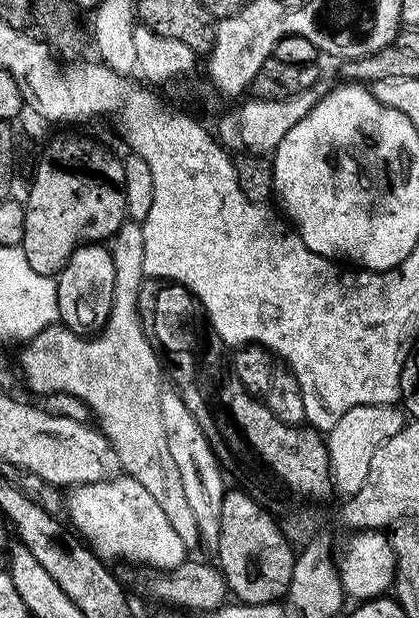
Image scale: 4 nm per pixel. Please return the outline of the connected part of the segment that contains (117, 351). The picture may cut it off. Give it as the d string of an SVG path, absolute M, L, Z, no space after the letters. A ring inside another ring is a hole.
M125 221L112 239L112 250L116 255L118 277L114 280L114 303L110 318L105 328L93 336L74 334L67 326L55 324L21 347L22 370L26 373L26 382L39 396L52 392L68 392L90 407L90 413L96 419L106 439L116 452L119 465L131 478L144 484L145 490L154 497L156 504L168 516L172 528L188 548L199 545L200 539L196 528L196 516L192 516L192 508L188 508L188 500L184 497L184 487L180 481L180 471L168 453L168 436L164 436L164 420L160 417L160 396L164 389L162 383L162 366L159 351L149 334L142 327L142 318L138 315L138 293L146 278L144 272L144 232L137 222Z

